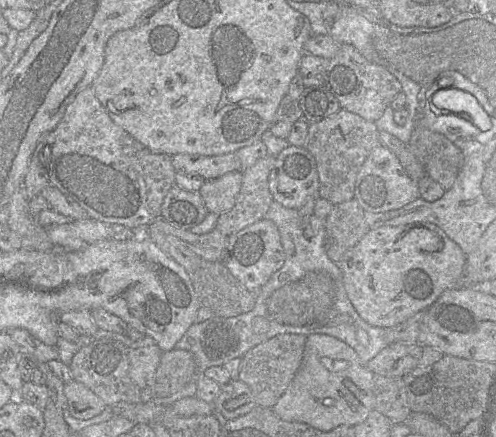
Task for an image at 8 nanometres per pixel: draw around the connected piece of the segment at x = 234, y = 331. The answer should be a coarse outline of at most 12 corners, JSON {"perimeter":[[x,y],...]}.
{"perimeter":[[275,201],[285,262],[251,311],[195,322],[198,375],[283,333],[324,333],[365,365],[393,342],[349,300],[326,218]]}

